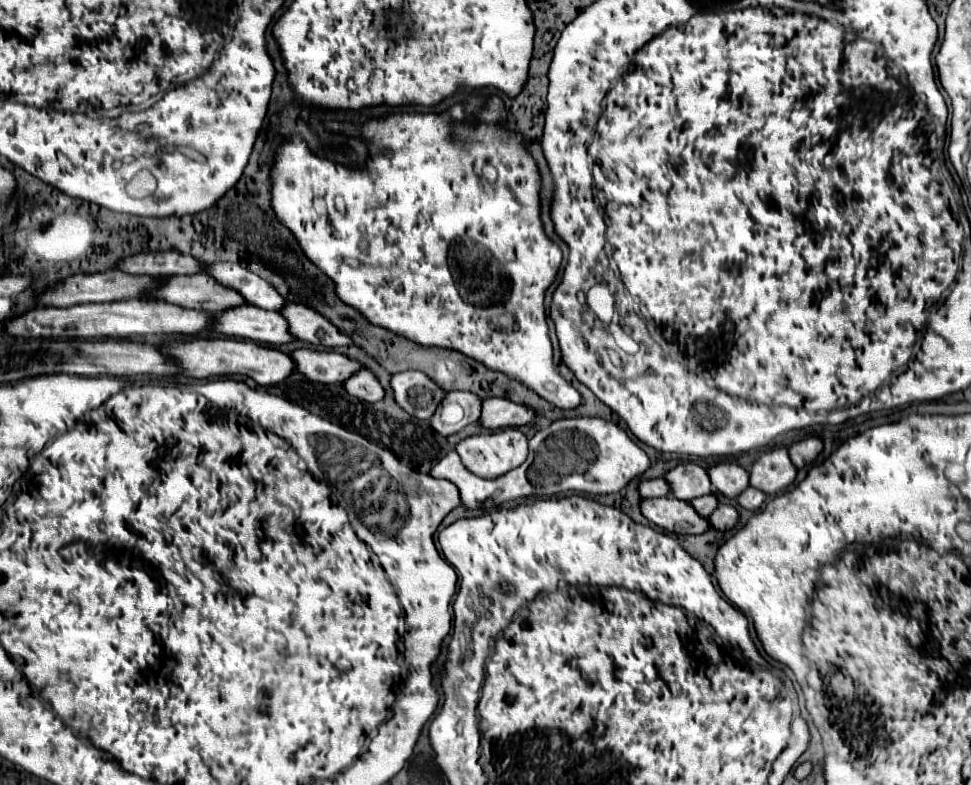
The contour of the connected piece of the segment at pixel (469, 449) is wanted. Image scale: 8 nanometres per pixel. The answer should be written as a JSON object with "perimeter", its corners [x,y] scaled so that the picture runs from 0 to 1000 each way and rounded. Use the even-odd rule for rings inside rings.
{"perimeter":[[[513,546],[482,557],[470,567],[478,592],[494,608],[513,608],[538,592],[544,582],[544,559],[536,546]]]}

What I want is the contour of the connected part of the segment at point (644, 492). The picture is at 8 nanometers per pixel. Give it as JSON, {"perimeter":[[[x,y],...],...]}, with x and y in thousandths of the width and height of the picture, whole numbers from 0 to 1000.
{"perimeter":[[[667,610],[659,615],[659,631],[661,633],[690,633],[692,620],[686,610]]]}

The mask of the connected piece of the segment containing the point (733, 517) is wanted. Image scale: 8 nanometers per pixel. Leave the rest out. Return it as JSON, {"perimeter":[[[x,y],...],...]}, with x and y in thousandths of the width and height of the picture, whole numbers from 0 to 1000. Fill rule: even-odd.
{"perimeter":[[[742,643],[731,659],[729,659],[729,664],[731,664],[731,669],[735,671],[735,674],[739,674],[739,676],[750,676],[750,674],[754,674],[758,666],[760,666],[760,651],[754,646],[754,643]]]}

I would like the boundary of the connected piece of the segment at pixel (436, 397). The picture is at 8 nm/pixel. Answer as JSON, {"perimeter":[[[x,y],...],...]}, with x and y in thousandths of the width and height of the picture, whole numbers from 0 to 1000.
{"perimeter":[[[435,473],[408,475],[404,480],[404,496],[408,513],[430,534],[443,534],[461,503],[459,496],[449,490],[447,483],[443,483]]]}

